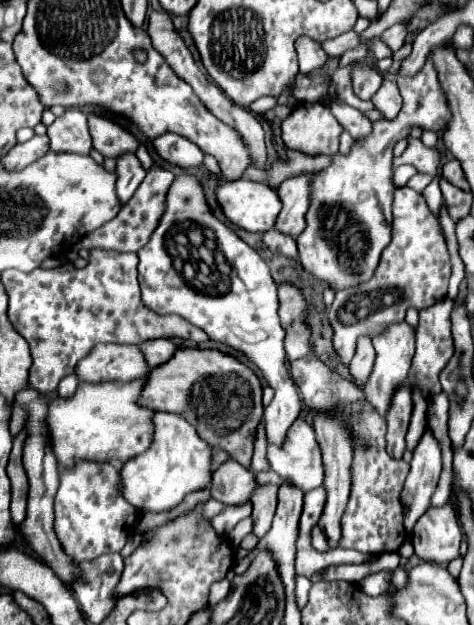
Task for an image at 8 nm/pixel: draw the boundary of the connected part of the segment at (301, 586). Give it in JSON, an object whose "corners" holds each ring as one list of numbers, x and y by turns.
{"corners":[[296,577,296,603,302,609,306,599,308,599,308,591,312,587,312,581,308,577]]}

